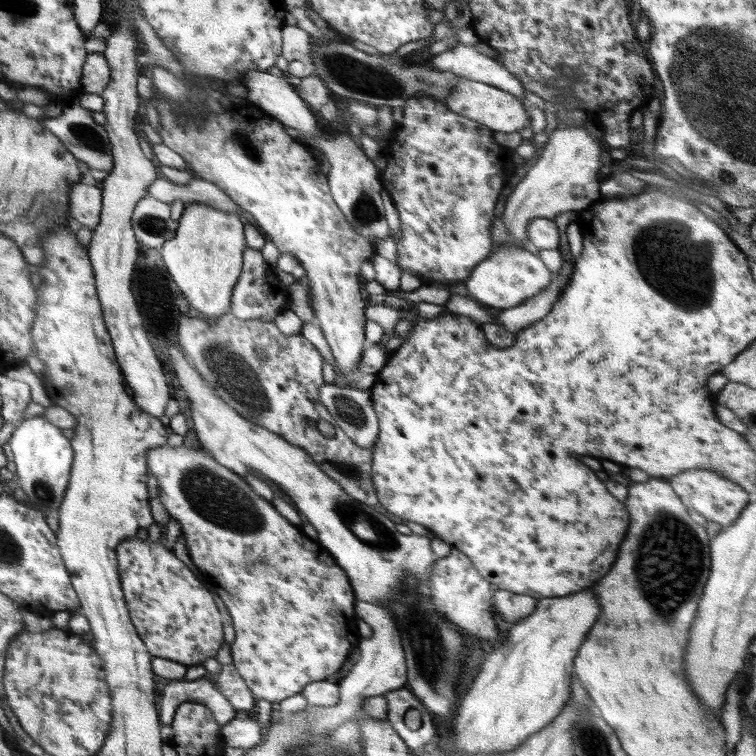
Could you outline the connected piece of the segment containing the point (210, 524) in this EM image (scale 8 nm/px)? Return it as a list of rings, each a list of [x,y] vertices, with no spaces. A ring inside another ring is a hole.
[[[163,444],[151,448],[145,455],[147,470],[156,476],[162,491],[160,502],[169,516],[182,526],[188,553],[200,570],[197,574],[204,576],[210,586],[219,591],[218,596],[229,610],[235,630],[234,642],[230,644],[233,665],[256,700],[279,703],[300,693],[304,686],[341,670],[362,639],[358,631],[359,617],[354,614],[355,594],[351,585],[348,586],[349,578],[344,569],[332,560],[332,556],[312,552],[310,546],[306,548],[308,538],[296,526],[282,518],[274,506],[256,494],[244,478],[218,464],[204,448]],[[332,600],[334,604],[348,604],[342,606],[348,614],[334,608],[332,616]]]

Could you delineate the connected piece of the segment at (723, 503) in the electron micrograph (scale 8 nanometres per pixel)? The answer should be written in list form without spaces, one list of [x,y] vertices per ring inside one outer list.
[[[691,468],[679,472],[676,476],[667,477],[666,480],[686,508],[693,508],[696,512],[705,516],[707,520],[718,522],[722,526],[732,526],[732,522],[740,516],[740,512],[750,503],[750,493],[746,492],[745,488],[710,469]]]

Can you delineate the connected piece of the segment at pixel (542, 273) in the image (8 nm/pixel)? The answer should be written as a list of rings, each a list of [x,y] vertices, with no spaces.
[[[508,244],[494,248],[489,257],[475,267],[464,284],[469,296],[485,306],[510,309],[548,289],[552,276],[538,255]]]

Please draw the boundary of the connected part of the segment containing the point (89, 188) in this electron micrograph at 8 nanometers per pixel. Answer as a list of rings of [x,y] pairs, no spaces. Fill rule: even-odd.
[[[76,183],[69,192],[69,210],[77,226],[94,230],[100,222],[102,208],[102,191],[99,185]]]

